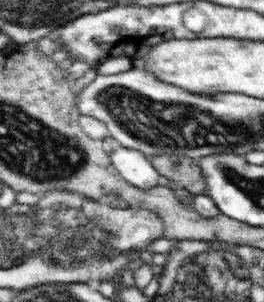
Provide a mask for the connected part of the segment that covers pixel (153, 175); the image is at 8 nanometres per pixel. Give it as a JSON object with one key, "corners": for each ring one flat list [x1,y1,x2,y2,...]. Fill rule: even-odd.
{"corners":[[123,147,111,152,109,157,112,166,130,184,141,189,158,186,159,172,142,151]]}

